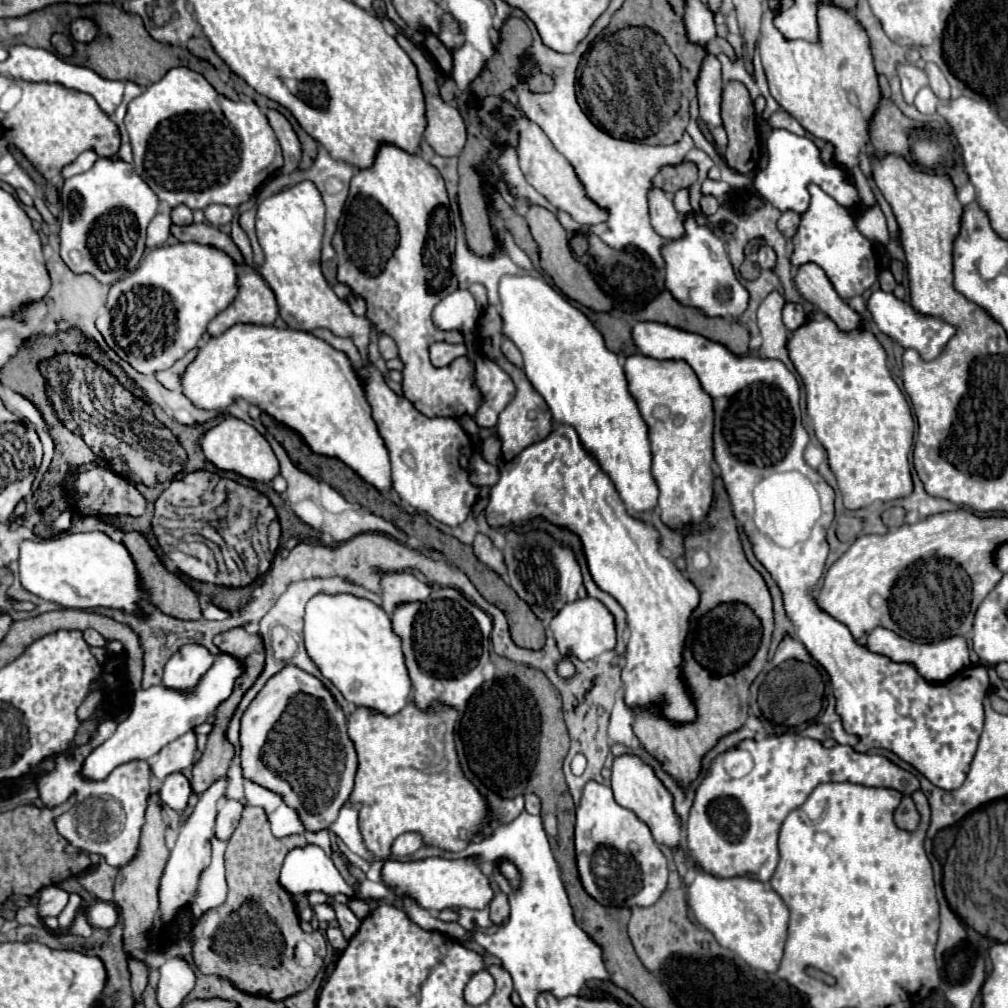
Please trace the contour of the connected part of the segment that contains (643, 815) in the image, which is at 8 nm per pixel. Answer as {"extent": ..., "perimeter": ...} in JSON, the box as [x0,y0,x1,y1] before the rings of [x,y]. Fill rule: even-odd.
{"extent":[612,756,682,848],"perimeter":[[[620,756],[614,758],[614,766],[612,766],[612,792],[614,792],[614,800],[632,810],[642,822],[646,822],[646,826],[650,828],[654,840],[658,844],[666,844],[670,848],[678,846],[682,840],[682,830],[680,830],[680,822],[678,816],[672,808],[672,796],[670,792],[664,788],[664,784],[654,776],[652,768],[642,764],[640,758],[636,756]]]}

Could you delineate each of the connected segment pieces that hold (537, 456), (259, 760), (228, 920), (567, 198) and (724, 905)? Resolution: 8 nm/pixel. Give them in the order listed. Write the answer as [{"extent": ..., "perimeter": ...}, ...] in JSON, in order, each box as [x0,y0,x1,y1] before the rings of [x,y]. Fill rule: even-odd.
[{"extent":[484,424,700,726],"perimeter":[[[560,424],[546,440],[524,448],[512,462],[502,464],[500,480],[496,486],[490,488],[490,504],[484,514],[492,528],[512,524],[522,526],[532,518],[544,518],[554,526],[574,532],[582,542],[582,552],[596,586],[614,596],[628,614],[630,640],[626,646],[626,666],[622,670],[626,706],[630,710],[656,706],[662,716],[674,726],[690,724],[696,720],[698,710],[694,708],[694,698],[690,696],[690,688],[682,678],[682,652],[686,636],[690,632],[692,612],[700,604],[700,592],[688,578],[678,572],[674,562],[670,562],[660,552],[658,530],[628,514],[614,482],[600,468],[596,458],[582,446],[574,428]]]},{"extent":[242,666,358,832],"perimeter":[[[286,666],[266,682],[242,716],[242,776],[282,796],[300,814],[308,832],[326,830],[336,822],[340,808],[350,798],[358,768],[356,750],[344,732],[344,712],[324,684],[296,666]],[[292,786],[302,786],[302,796]]]},{"extent":[192,808,327,1000],"perimeter":[[[244,808],[240,826],[228,840],[226,850],[226,878],[230,900],[214,910],[202,914],[192,930],[194,962],[204,974],[218,974],[234,982],[242,992],[264,996],[270,1000],[284,1000],[306,990],[316,972],[323,966],[327,954],[327,939],[321,932],[304,934],[294,912],[292,896],[279,882],[286,854],[298,846],[306,846],[304,834],[290,838],[274,838],[262,808]],[[306,940],[314,948],[314,962],[300,966],[296,962],[296,946]]]},{"extent":[516,124,608,226],"perimeter":[[[530,124],[530,128],[526,128],[526,130],[520,130],[520,142],[518,142],[516,152],[518,152],[520,168],[522,168],[528,184],[532,184],[554,208],[568,212],[578,224],[594,226],[594,224],[608,220],[608,210],[588,198],[586,188],[580,182],[574,166],[550,144],[546,134],[536,124]]]},{"extent":[688,870,788,972],"perimeter":[[[696,870],[688,894],[696,920],[716,936],[720,946],[736,952],[752,968],[778,972],[788,938],[788,908],[772,888],[746,876],[714,878]]]}]

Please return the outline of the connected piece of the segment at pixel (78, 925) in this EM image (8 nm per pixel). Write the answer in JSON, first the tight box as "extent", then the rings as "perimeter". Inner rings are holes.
{"extent":[70,902,92,936],"perimeter":[[[86,902],[82,904],[82,912],[80,912],[80,916],[74,920],[74,924],[72,924],[72,928],[70,928],[70,934],[76,934],[76,936],[90,936],[92,926],[88,924],[84,910],[86,910]]]}

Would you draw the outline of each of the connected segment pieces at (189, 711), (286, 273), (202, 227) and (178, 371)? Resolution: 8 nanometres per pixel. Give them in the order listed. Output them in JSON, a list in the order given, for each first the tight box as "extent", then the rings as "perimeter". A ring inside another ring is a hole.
[{"extent":[82,654,244,780],"perimeter":[[[218,654],[212,668],[206,672],[206,676],[200,680],[198,688],[194,692],[174,692],[170,688],[152,686],[148,690],[136,690],[134,694],[134,706],[130,714],[116,726],[114,734],[96,746],[82,762],[82,778],[86,780],[106,780],[110,772],[122,764],[134,762],[134,760],[150,760],[160,752],[162,746],[166,746],[170,740],[176,740],[178,736],[186,734],[198,724],[204,724],[208,716],[212,716],[214,708],[230,696],[234,688],[234,680],[244,672],[244,668],[226,654]]]},{"extent":[256,182,370,366],"perimeter":[[[300,182],[286,192],[266,198],[258,206],[256,234],[264,250],[264,264],[258,268],[262,278],[276,294],[282,320],[292,330],[312,332],[316,328],[328,328],[336,336],[350,338],[362,354],[364,366],[370,364],[368,336],[370,320],[354,316],[346,300],[340,300],[320,270],[320,246],[324,234],[324,204],[320,192],[312,182]]]},{"extent":[170,222,242,264],"perimeter":[[[204,222],[202,224],[188,224],[188,226],[176,226],[176,224],[172,224],[170,232],[180,242],[198,242],[198,244],[216,246],[216,248],[228,252],[238,264],[242,264],[242,254],[238,252],[238,248],[234,248],[234,242],[230,240],[230,236],[222,234],[212,224],[204,224]]]},{"extent":[156,348,198,390],"perimeter":[[[198,348],[190,350],[190,352],[188,352],[182,360],[178,360],[172,368],[158,372],[156,378],[160,380],[160,384],[166,386],[168,390],[180,390],[180,388],[182,388],[182,376],[184,376],[184,370],[186,370],[188,364],[196,358],[196,354],[198,354]]]}]

